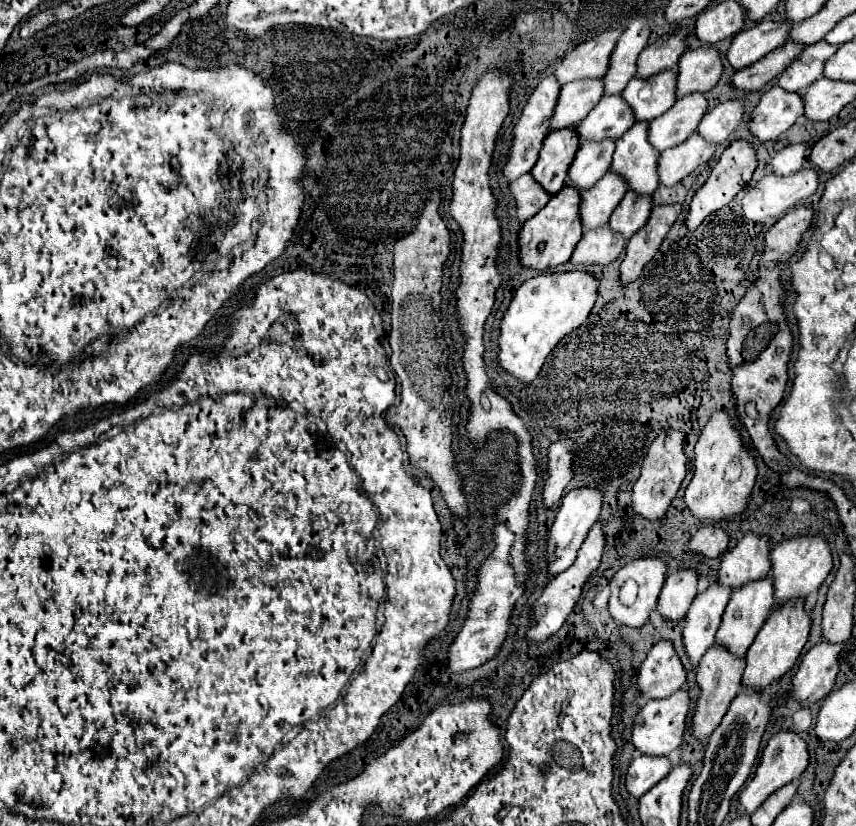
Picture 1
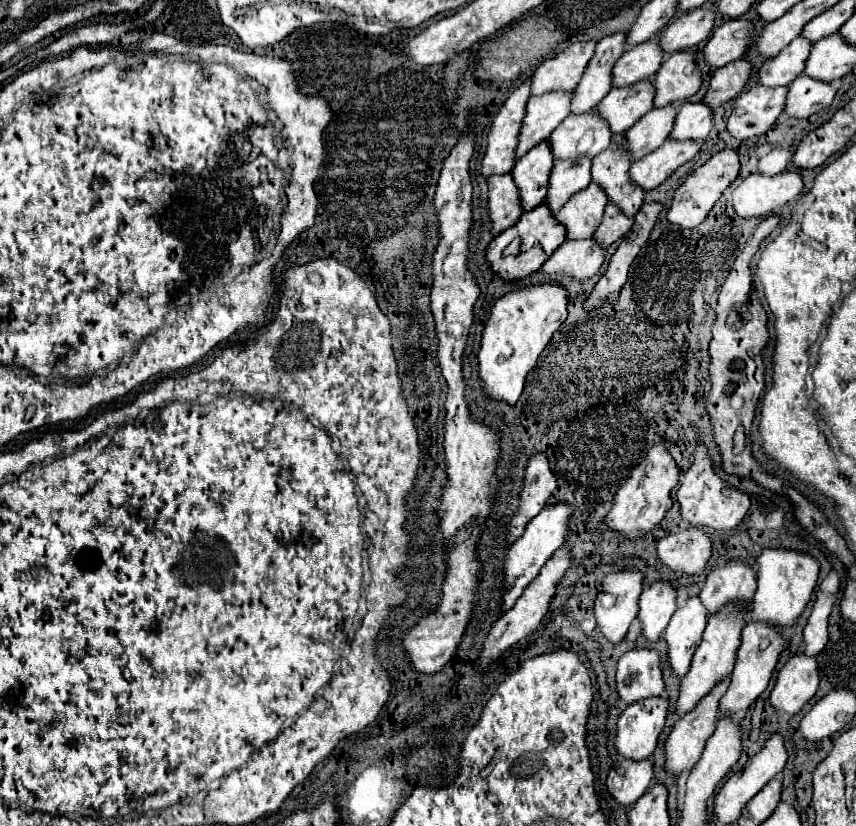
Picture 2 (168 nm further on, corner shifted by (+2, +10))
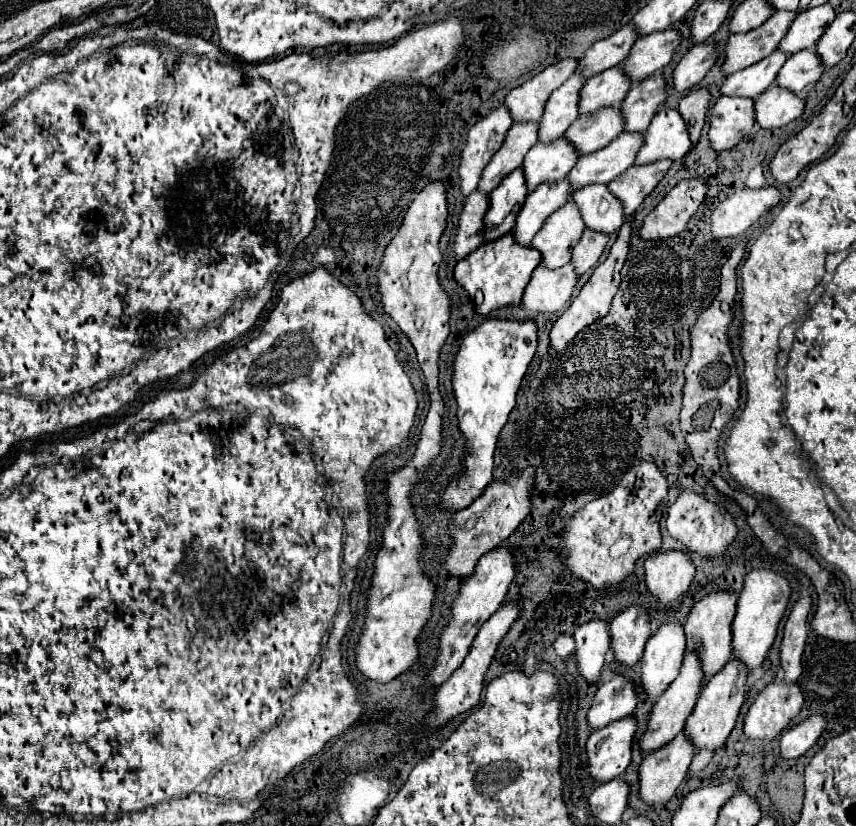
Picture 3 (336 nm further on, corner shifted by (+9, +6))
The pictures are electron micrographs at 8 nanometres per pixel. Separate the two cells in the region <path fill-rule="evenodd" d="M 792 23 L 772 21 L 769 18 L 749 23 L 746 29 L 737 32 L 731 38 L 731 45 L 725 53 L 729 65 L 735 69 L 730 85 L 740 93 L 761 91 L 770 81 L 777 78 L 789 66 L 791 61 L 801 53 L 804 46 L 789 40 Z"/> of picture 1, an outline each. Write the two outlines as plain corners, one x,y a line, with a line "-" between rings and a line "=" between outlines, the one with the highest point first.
769,18
749,23
746,29
731,38
731,45
725,53
726,60
735,72
749,67
788,42
791,27
792,23
787,20
779,23
=
788,40
782,47
777,47
759,61
737,71
730,79
730,85
740,93
761,91
770,81
777,78
801,53
804,46

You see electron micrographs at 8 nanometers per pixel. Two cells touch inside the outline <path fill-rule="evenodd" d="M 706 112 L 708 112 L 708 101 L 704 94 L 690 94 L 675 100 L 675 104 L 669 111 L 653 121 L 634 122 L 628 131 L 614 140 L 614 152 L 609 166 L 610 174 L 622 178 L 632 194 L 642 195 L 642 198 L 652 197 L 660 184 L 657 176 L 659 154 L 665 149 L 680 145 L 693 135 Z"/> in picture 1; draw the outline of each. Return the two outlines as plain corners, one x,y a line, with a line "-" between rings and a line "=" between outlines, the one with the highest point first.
690,94
675,100
669,111
653,119
648,128
648,141
654,151
664,152
680,145
696,132
704,113
708,112
708,101
704,94
=
634,122
628,131
614,140
614,152
609,172
622,178
632,194
642,198
652,197
659,188
657,160
659,152
654,151
648,141
650,122

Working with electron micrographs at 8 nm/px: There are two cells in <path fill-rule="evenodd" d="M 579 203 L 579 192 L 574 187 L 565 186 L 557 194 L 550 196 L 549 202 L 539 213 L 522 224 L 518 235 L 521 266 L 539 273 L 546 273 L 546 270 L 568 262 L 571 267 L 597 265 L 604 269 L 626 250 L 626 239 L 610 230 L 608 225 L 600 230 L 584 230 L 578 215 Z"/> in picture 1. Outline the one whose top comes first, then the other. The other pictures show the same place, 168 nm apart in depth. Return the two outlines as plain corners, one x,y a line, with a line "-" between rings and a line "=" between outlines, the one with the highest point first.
565,186
557,194
550,196
549,202
539,213
522,224
518,235
521,266
539,273
546,273
548,269
568,263
584,230
578,215
579,203
579,192
574,190
574,187
=
604,225
600,230
582,230
581,239
569,258
569,265
597,265
604,269
626,250
626,244
626,239
610,230
608,225

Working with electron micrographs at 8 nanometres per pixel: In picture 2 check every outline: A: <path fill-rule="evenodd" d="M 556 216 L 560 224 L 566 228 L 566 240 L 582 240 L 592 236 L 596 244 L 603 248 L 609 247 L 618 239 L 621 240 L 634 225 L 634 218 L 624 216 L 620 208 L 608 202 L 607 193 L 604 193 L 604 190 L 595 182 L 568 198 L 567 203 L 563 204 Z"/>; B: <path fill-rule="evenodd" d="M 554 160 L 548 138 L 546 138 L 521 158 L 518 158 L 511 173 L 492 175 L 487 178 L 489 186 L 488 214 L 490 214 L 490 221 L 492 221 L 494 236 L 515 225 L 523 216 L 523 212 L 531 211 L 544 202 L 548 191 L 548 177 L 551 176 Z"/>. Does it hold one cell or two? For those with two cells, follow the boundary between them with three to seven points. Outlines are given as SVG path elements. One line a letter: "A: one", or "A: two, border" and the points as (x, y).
A: two, border (608, 202), (604, 207), (602, 219), (592, 236)
B: two, border (511, 173), (514, 183), (518, 188), (520, 206), (524, 211)

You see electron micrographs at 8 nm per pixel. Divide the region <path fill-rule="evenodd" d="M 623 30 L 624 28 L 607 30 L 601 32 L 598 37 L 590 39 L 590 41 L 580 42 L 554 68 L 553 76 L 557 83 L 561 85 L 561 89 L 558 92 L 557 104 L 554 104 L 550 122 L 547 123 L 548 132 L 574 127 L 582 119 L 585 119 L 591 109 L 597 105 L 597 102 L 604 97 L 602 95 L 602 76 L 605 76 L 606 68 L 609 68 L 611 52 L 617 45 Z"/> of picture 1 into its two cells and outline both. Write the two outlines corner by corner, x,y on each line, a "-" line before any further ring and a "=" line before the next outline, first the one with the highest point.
624,28
601,32
590,41
580,42
570,50
560,64
554,68
553,76
559,85
584,79
602,79
606,68
609,68
609,58
617,45
=
584,79
561,86
557,104
547,123
548,132
574,127
597,105
602,95
602,79

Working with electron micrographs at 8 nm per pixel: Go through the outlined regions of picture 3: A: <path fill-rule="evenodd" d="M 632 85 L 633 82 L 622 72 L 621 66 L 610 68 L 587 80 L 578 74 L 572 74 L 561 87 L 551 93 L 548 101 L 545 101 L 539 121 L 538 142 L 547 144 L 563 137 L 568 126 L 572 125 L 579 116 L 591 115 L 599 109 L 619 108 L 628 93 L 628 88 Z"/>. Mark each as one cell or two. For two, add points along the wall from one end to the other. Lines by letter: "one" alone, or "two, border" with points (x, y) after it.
A: two, border (585, 80), (579, 88), (577, 101), (579, 115)

